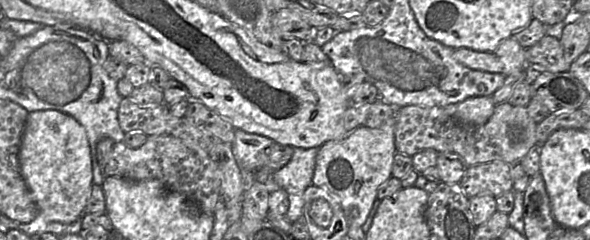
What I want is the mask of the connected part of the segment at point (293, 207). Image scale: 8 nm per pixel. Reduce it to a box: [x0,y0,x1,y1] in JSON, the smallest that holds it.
[268,147,319,222]

